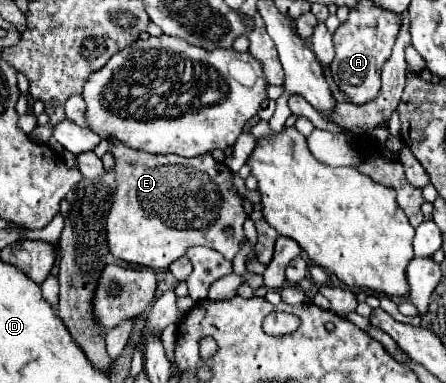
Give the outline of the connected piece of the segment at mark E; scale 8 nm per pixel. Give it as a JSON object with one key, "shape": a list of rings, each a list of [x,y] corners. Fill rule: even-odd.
{"shape":[[[110,140],[110,152],[116,158],[116,198],[108,214],[108,246],[116,258],[160,270],[192,246],[212,248],[226,260],[236,256],[246,218],[234,188],[234,174],[226,164],[216,162],[212,154],[182,158],[136,152],[118,140]],[[226,228],[232,228],[232,234]]]}

